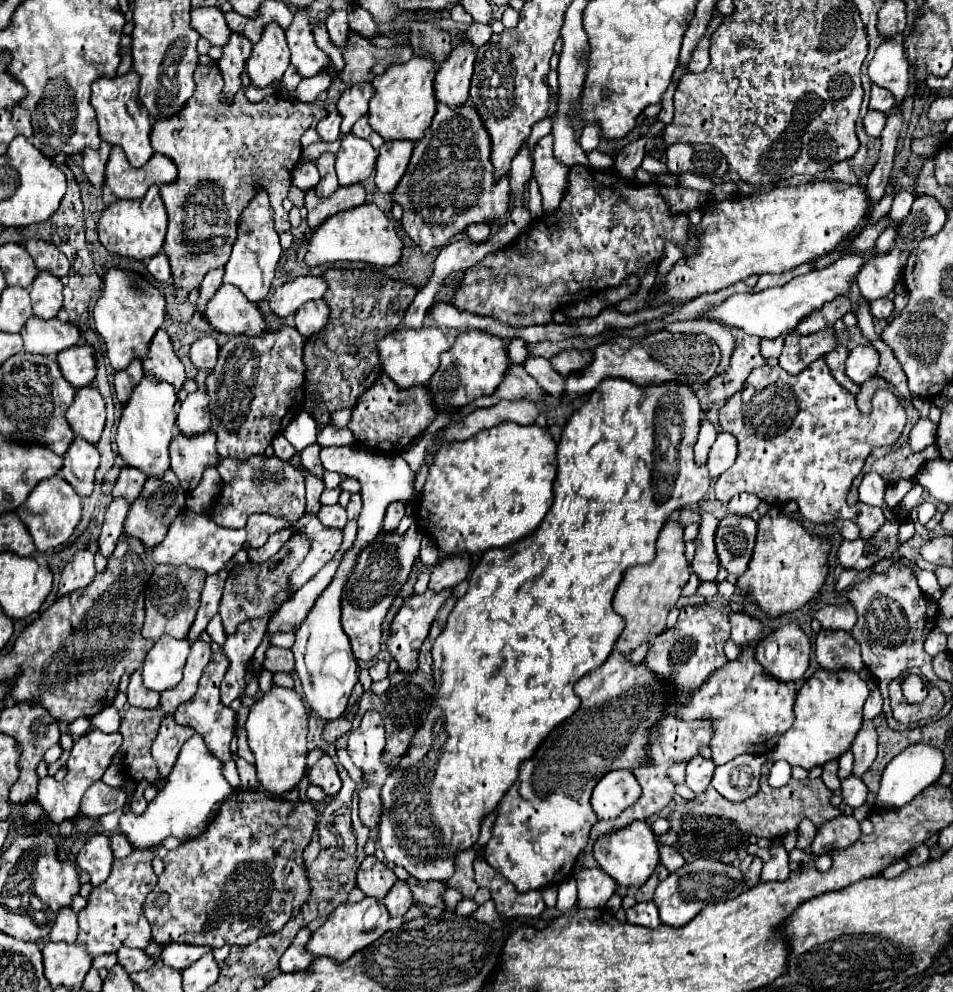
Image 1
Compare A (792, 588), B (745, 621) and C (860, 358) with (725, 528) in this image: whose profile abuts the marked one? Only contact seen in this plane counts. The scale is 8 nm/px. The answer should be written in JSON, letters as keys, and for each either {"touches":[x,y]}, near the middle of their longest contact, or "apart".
{"A":{"touches":[752,552]},"B":"apart","C":"apart"}

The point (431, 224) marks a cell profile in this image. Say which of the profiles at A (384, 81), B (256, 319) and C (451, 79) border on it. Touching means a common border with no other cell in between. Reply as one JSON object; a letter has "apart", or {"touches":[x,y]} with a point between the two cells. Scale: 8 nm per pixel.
{"A":{"touches":[429,125]},"B":"apart","C":{"touches":[451,106]}}

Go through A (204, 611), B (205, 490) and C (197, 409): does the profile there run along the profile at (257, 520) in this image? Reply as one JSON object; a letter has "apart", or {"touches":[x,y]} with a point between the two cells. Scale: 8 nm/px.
{"A":"apart","B":"apart","C":"apart"}

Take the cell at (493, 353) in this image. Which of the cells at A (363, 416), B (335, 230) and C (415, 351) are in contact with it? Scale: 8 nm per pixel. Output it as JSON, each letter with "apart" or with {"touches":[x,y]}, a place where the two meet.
{"A":{"touches":[430,399]},"B":"apart","C":{"touches":[439,365]}}

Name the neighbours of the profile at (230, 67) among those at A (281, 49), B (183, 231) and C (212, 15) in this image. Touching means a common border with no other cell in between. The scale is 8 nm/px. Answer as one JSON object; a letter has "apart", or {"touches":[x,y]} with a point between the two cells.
{"A":{"touches":[248,58]},"B":{"touches":[223,78]},"C":{"touches":[228,40]}}

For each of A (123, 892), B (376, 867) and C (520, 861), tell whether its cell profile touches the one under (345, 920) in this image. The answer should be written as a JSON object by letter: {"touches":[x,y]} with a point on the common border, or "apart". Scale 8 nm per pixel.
{"A":"apart","B":{"touches":[374,897]},"C":"apart"}

